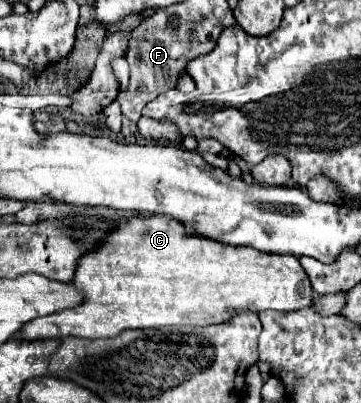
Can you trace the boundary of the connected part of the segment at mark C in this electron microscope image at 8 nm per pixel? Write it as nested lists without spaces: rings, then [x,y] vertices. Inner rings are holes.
[[[162,214],[120,220],[102,248],[78,262],[74,286],[84,292],[80,306],[28,322],[18,338],[110,338],[128,328],[210,326],[244,308],[288,312],[308,308],[314,300],[296,256],[266,256],[254,248],[218,244],[188,234],[180,220]]]

